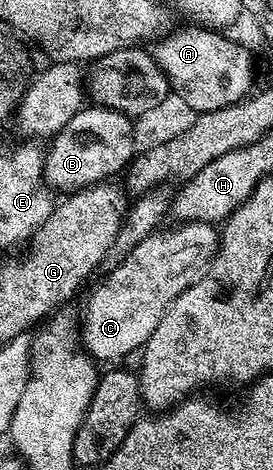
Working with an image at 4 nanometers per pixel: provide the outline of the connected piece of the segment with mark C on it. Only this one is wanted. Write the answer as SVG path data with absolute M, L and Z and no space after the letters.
M186 222L174 227L174 230L158 229L147 236L147 240L135 244L127 257L111 273L104 275L100 279L102 282L90 292L89 299L85 302L85 311L79 317L79 342L91 359L101 364L113 364L116 363L113 362L116 358L125 358L132 350L140 351L151 332L159 328L159 320L163 320L167 308L171 308L174 300L187 292L191 284L198 282L209 267L213 253L217 251L218 227L212 222Z

